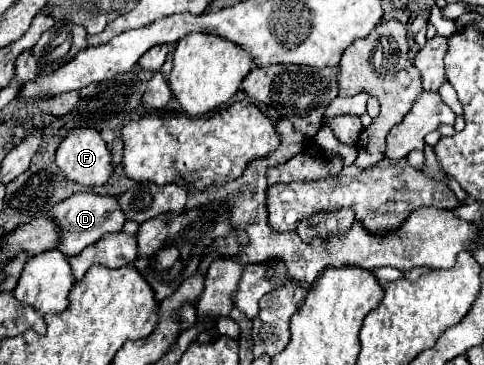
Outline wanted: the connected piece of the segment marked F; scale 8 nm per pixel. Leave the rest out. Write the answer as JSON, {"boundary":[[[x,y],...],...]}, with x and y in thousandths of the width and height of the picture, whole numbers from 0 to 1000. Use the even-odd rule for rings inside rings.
{"boundary":[[[190,348],[149,353],[116,414],[116,447],[145,496],[182,512],[215,507],[236,474],[231,419]]]}

